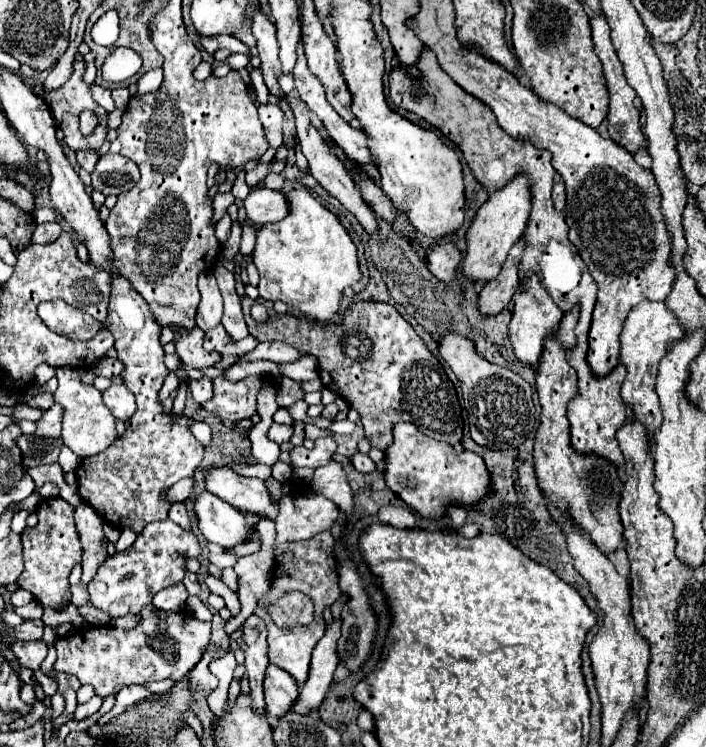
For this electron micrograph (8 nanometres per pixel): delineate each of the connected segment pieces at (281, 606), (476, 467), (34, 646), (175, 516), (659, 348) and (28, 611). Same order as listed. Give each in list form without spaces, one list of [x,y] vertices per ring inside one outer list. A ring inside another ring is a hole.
[[[299,591],[281,595],[275,603],[271,603],[267,607],[267,611],[279,627],[307,625],[313,621],[313,603],[307,595],[303,595]]]
[[[413,423],[393,427],[393,443],[385,449],[385,483],[423,517],[441,517],[449,503],[471,507],[489,495],[489,471],[479,455],[455,451],[451,445],[429,439]]]
[[[17,641],[11,645],[11,651],[19,659],[21,667],[27,667],[31,671],[37,671],[43,659],[47,657],[47,645],[43,641]]]
[[[173,503],[167,517],[169,517],[173,523],[177,523],[179,527],[183,527],[183,529],[189,529],[189,527],[191,527],[191,521],[189,521],[185,503]]]
[[[643,301],[639,303],[625,319],[625,325],[623,325],[623,331],[621,331],[621,351],[619,351],[619,361],[625,365],[627,369],[627,377],[621,385],[621,397],[623,397],[623,403],[625,407],[631,409],[631,417],[641,423],[647,431],[647,437],[651,441],[651,437],[655,435],[655,431],[661,427],[661,421],[663,421],[663,415],[661,415],[661,407],[659,407],[659,397],[655,393],[655,379],[657,379],[657,369],[659,369],[659,363],[661,359],[665,357],[665,351],[669,349],[669,343],[675,343],[679,339],[683,339],[683,329],[677,325],[677,319],[675,315],[665,307],[663,301]]]
[[[31,601],[29,605],[22,607],[13,607],[13,611],[17,615],[21,615],[23,619],[41,619],[41,615],[43,615],[43,607],[37,601]]]

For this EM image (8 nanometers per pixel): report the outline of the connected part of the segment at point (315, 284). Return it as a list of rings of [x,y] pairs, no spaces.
[[[293,189],[285,193],[285,199],[289,199],[289,215],[277,223],[265,223],[257,231],[253,263],[259,271],[259,295],[267,301],[285,301],[287,305],[309,313],[321,323],[331,321],[341,311],[339,299],[343,295],[343,289],[361,279],[357,249],[339,219],[331,211],[327,211],[315,197],[311,197],[307,189]]]

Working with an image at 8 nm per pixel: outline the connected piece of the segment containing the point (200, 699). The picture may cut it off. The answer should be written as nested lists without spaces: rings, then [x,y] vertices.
[[[215,651],[205,655],[187,675],[189,687],[191,687],[191,711],[199,717],[199,721],[201,721],[201,725],[205,725],[205,729],[213,721],[213,711],[207,705],[207,697],[217,689],[217,683],[219,683],[217,677],[211,675],[207,669],[207,665],[213,657],[215,657]]]

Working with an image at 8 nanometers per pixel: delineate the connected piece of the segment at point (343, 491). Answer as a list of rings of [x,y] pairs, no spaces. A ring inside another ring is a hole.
[[[331,459],[327,465],[315,469],[311,489],[315,493],[321,493],[321,495],[329,497],[347,517],[353,513],[351,487],[349,487],[349,481],[347,481],[347,475],[345,475],[343,467],[337,461]]]

